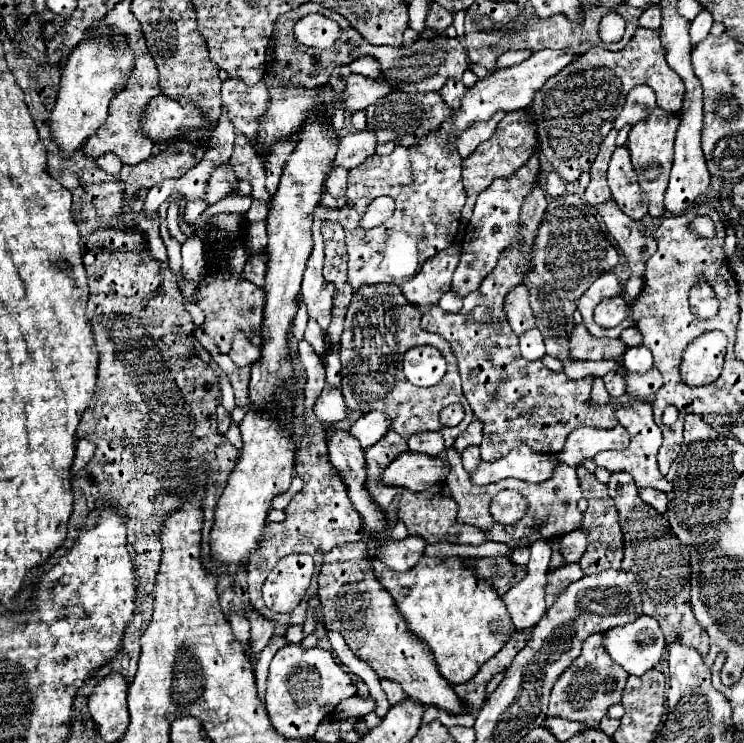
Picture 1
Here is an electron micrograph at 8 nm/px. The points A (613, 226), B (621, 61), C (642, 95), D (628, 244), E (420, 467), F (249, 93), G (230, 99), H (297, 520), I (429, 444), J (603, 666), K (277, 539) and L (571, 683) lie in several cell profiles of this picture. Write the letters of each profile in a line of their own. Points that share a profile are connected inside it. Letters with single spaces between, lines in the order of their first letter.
A D
B
C
E
F G
H K
I
J L

